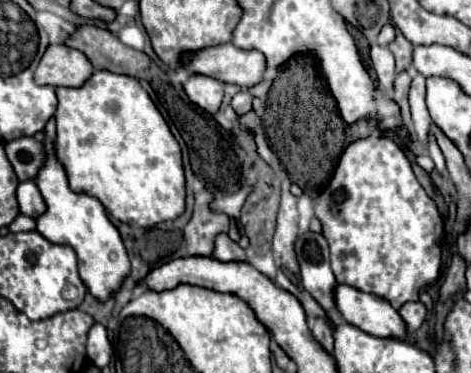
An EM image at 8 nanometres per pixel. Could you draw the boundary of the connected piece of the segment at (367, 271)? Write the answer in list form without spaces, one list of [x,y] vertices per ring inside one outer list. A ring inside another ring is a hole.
[[[372,134],[352,142],[342,152],[332,180],[316,196],[314,212],[322,222],[324,238],[330,244],[330,260],[338,284],[348,284],[356,290],[376,294],[398,310],[404,302],[418,300],[420,288],[432,284],[440,276],[440,246],[444,230],[442,216],[434,200],[416,180],[412,166],[396,140]]]

